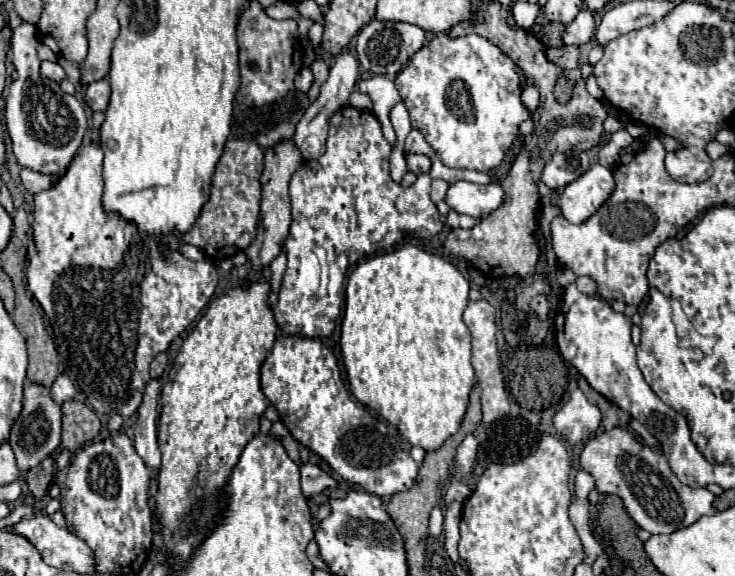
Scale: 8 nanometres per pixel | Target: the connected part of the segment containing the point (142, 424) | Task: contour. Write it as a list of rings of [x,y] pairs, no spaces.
[[[162,377],[150,379],[150,383],[146,383],[142,407],[138,407],[140,417],[134,425],[136,451],[154,471],[158,471],[160,467],[160,451],[156,443],[156,407],[158,407],[160,389],[162,389]]]

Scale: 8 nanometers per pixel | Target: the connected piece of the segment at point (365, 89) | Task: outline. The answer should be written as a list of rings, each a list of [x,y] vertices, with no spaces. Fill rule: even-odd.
[[[374,75],[368,81],[362,81],[360,79],[358,81],[358,89],[372,99],[372,111],[376,113],[376,117],[382,123],[384,137],[394,145],[396,135],[394,135],[394,129],[392,129],[392,123],[390,123],[390,109],[400,101],[398,89],[384,75]]]

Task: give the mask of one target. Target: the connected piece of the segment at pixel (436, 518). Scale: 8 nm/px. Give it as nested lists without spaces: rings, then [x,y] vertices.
[[[436,506],[431,511],[430,517],[429,517],[429,535],[433,538],[439,537],[439,535],[443,531],[443,522],[444,522],[444,515],[443,511],[439,506]]]

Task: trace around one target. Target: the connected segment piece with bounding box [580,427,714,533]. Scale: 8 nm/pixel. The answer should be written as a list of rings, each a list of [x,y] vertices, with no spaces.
[[[622,427],[604,431],[588,441],[580,455],[580,467],[596,479],[600,493],[618,495],[636,525],[650,533],[674,533],[676,529],[692,525],[702,515],[714,513],[714,495],[708,489],[692,489],[680,483],[664,455],[642,445]]]

